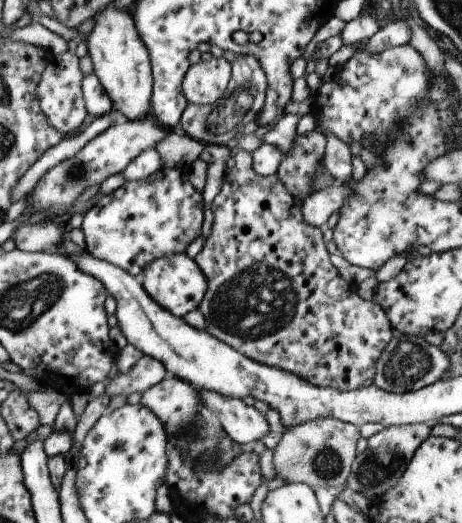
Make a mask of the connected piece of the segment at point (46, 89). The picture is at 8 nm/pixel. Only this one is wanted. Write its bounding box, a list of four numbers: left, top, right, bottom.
[36,50,89,136]

